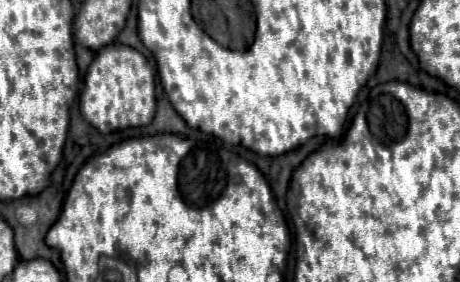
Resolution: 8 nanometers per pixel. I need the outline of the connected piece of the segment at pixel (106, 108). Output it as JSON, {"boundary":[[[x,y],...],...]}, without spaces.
{"boundary":[[[110,43],[102,47],[88,65],[84,89],[80,95],[82,117],[98,131],[110,133],[126,127],[148,125],[154,117],[154,109],[154,73],[146,57],[140,51],[122,43]]]}

